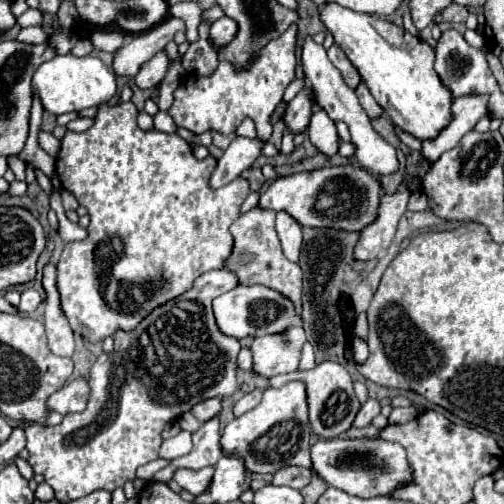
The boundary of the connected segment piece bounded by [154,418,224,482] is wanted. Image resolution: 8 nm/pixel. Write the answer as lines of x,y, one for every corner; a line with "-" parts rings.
212,418
200,426
200,430
192,436
192,452
172,460
166,468
158,470
154,480
158,482
170,482
174,472
178,468
190,468
190,470
200,470
206,466
216,466
216,462
224,456
222,446
220,446
220,422
218,418

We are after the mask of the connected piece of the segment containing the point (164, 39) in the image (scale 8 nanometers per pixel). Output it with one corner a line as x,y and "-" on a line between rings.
170,16
148,32
126,34
122,48
118,48
114,54
112,70
120,76
136,76
140,64
148,62
156,52
164,50
176,32
186,32
186,24
180,18

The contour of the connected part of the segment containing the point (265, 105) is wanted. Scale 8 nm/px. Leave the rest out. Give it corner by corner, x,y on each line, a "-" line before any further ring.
292,24
282,36
270,40
260,52
254,54
252,62
242,70
234,68
232,62
220,60
218,68
210,76
188,74
176,90
174,104
168,110
176,126
188,128
190,132
202,134
206,130
216,130
220,134
232,134
238,124
250,116
256,124
256,132
262,140
268,140
272,134
270,116
278,102
282,100
284,88
294,80
296,70
296,34
298,24

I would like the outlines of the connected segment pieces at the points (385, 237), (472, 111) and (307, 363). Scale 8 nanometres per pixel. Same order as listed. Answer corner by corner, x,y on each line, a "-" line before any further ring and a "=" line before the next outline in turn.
402,184
396,194
382,196
376,222
364,228
364,232
360,232
360,240
354,248
354,260
360,260
360,262
374,260
382,250
390,246
396,234
398,220
406,212
408,198
410,198
408,184
=
468,94
454,98
452,104
452,124
440,132
436,140
426,140
422,142
422,156
426,162
434,162
444,154
446,150
454,148
460,138
470,132
480,118
488,114
488,96
486,94
=
306,344
306,346
302,348
299,369
310,370
310,368
314,368
314,366
316,366
314,350
312,350
310,344

